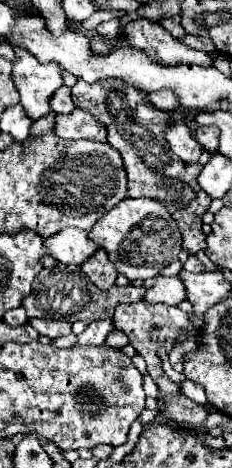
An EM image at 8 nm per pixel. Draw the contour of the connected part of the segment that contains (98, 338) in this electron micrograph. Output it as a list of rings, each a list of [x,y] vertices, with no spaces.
[[[106,318],[106,320],[100,320],[100,322],[92,322],[88,324],[88,328],[78,336],[78,342],[76,346],[98,346],[98,344],[104,344],[104,340],[108,338],[110,332],[114,332],[116,326],[114,326],[114,320],[112,318]]]

